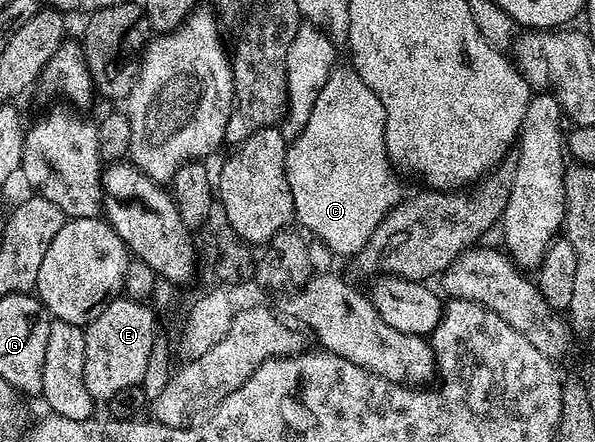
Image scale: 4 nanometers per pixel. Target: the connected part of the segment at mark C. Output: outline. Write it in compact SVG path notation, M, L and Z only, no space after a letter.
M337 64L325 80L321 96L310 103L308 110L303 131L292 137L287 147L294 221L300 222L298 225L308 235L315 234L311 236L325 243L332 255L357 256L381 220L405 197L400 175L387 155L385 104L361 80L354 66Z

